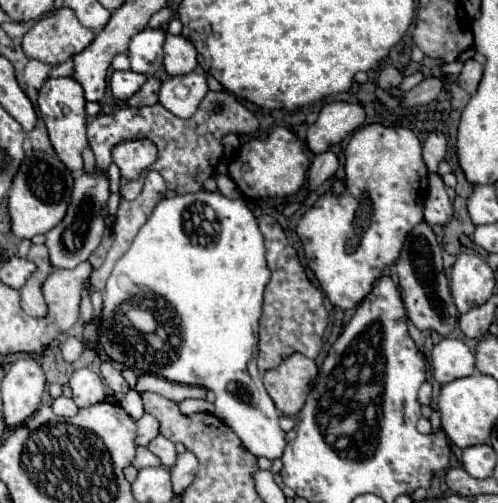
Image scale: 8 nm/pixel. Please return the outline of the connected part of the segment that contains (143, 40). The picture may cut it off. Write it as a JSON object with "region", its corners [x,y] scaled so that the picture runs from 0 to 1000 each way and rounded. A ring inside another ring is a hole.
{"region":[[[291,54],[275,70],[267,70],[255,105],[263,137],[271,137],[275,145],[307,149],[327,125],[327,85],[331,85],[331,66],[323,58]]]}

